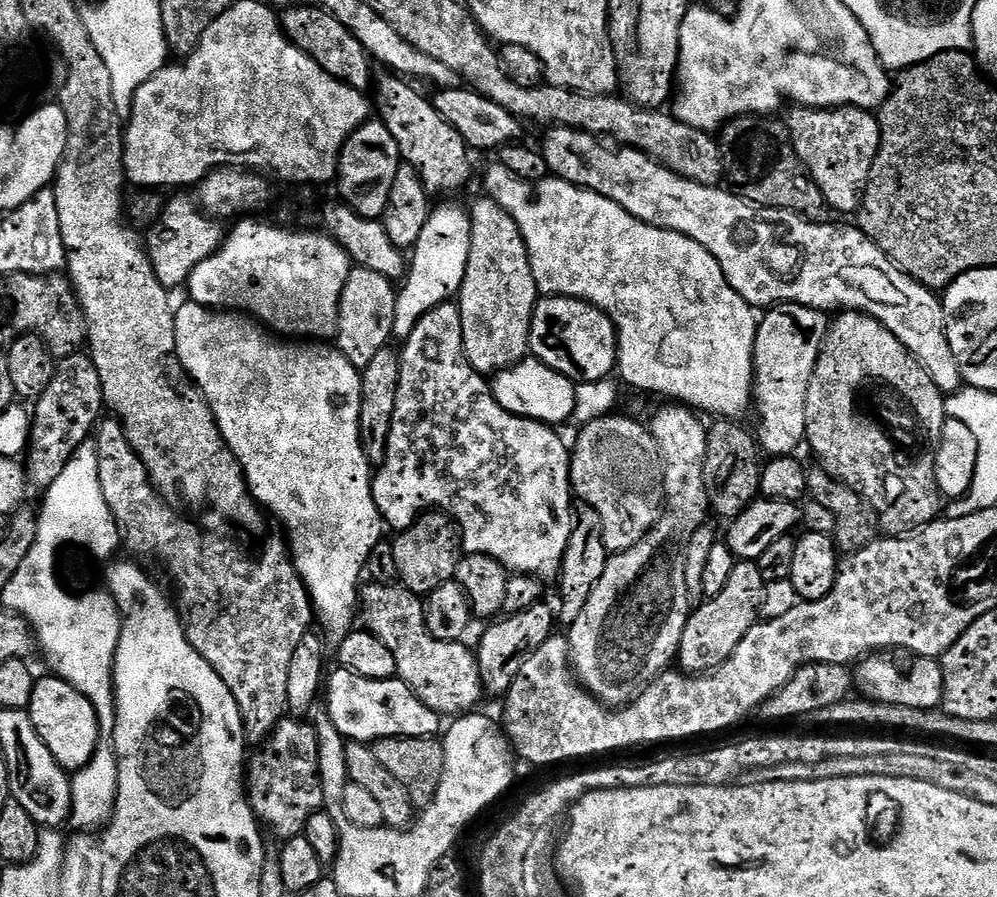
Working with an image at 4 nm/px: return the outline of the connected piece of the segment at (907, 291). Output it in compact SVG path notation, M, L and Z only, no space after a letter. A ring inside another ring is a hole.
M552 126L547 132L546 155L553 177L576 184L579 188L589 188L618 202L622 210L650 226L665 228L698 242L714 254L730 286L734 286L734 290L738 290L738 294L742 294L753 308L767 310L777 304L801 304L807 308L819 308L825 314L837 310L865 312L867 316L883 322L904 343L908 351L932 373L941 392L951 394L962 388L960 363L948 341L948 318L941 297L933 289L919 284L913 276L905 274L860 227L839 228L833 222L809 220L807 216L787 212L778 206L771 209L771 224L766 217L760 216L764 214L757 205L748 203L735 191L727 192L724 186L699 184L679 176L673 168L638 148L625 148L622 144L583 132L581 128Z

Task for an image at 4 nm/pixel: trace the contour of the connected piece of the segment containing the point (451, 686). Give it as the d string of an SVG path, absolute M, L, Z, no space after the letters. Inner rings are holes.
M372 584L363 589L363 603L368 603L364 612L362 612L363 627L376 635L390 650L396 655L396 668L399 679L405 684L410 685L416 690L416 697L430 710L440 713L441 717L457 718L465 713L471 713L476 703L484 696L486 692L486 681L482 675L480 661L477 653L467 648L464 642L441 642L436 639L436 635L428 629L428 614L426 604L417 593L409 592L403 586L391 588L388 584Z

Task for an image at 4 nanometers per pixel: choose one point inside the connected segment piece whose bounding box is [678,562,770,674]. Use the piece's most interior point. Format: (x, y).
(717, 627)

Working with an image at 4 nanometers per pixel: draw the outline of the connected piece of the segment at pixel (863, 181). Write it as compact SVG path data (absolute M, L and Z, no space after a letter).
M796 106L786 116L792 132L796 153L808 169L817 186L822 190L829 208L837 212L861 211L872 166L880 153L882 135L880 121L871 111L862 108L805 108Z

